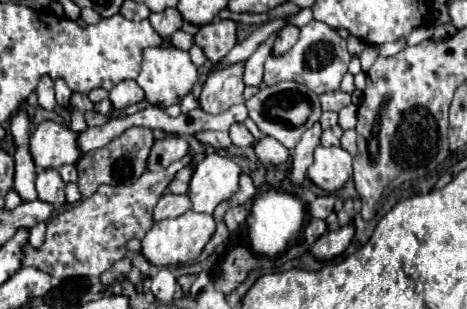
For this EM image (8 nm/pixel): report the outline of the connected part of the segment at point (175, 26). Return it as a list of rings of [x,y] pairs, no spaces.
[[[166,9],[162,13],[152,13],[148,17],[150,25],[154,27],[154,31],[160,35],[160,37],[170,37],[174,31],[178,31],[182,27],[182,17],[178,13],[178,9]]]

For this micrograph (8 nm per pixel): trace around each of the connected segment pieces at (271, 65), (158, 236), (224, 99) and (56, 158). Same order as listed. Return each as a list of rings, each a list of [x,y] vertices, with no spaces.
[[[310,21],[300,29],[300,39],[298,43],[284,55],[280,57],[268,57],[264,65],[264,83],[266,85],[276,85],[280,81],[296,81],[312,89],[314,93],[322,95],[328,91],[340,89],[340,81],[348,71],[350,55],[346,51],[346,41],[338,37],[334,29],[330,29],[326,23],[320,21]]]
[[[186,211],[180,217],[174,219],[164,219],[156,221],[154,227],[144,235],[142,239],[142,255],[148,259],[148,263],[158,265],[158,267],[168,267],[168,265],[178,265],[178,263],[188,263],[200,257],[204,245],[212,237],[216,229],[216,223],[212,215],[206,213],[196,213],[196,211]]]
[[[244,61],[212,71],[200,93],[200,107],[206,113],[220,113],[236,103],[244,103],[242,91],[246,85],[242,81],[242,73]]]
[[[42,121],[30,139],[30,153],[36,167],[60,169],[62,165],[76,165],[80,159],[78,133],[54,121]]]

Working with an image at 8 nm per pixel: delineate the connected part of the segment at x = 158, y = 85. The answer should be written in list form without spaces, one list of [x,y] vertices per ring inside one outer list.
[[[164,39],[160,47],[150,47],[144,51],[144,63],[142,71],[136,79],[136,83],[144,89],[146,101],[150,105],[156,105],[160,109],[166,109],[170,105],[178,105],[184,95],[188,95],[198,79],[198,71],[194,63],[190,61],[190,55],[182,49],[176,49],[170,45],[170,39]]]

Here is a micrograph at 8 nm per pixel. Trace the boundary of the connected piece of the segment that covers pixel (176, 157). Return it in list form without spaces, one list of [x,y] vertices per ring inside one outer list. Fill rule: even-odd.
[[[166,135],[158,139],[148,157],[148,171],[162,171],[170,163],[180,161],[188,153],[188,143],[184,137]]]

